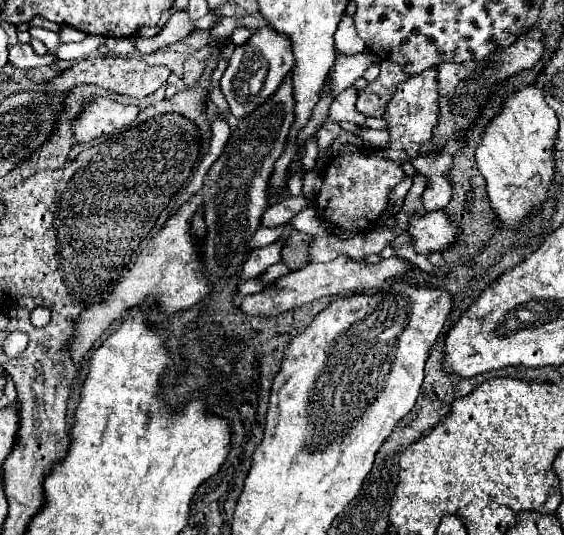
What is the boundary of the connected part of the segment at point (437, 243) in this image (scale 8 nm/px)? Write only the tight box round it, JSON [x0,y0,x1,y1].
[409,212,459,254]

